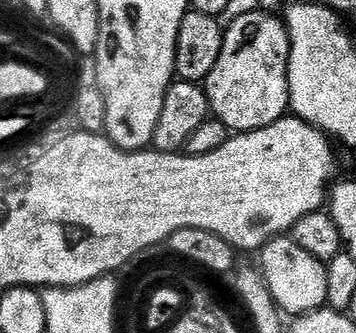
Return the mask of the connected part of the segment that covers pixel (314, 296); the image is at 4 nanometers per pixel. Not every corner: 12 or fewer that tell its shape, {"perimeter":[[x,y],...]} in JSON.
{"perimeter":[[291,236],[268,239],[258,273],[285,315],[326,302],[321,259]]}

